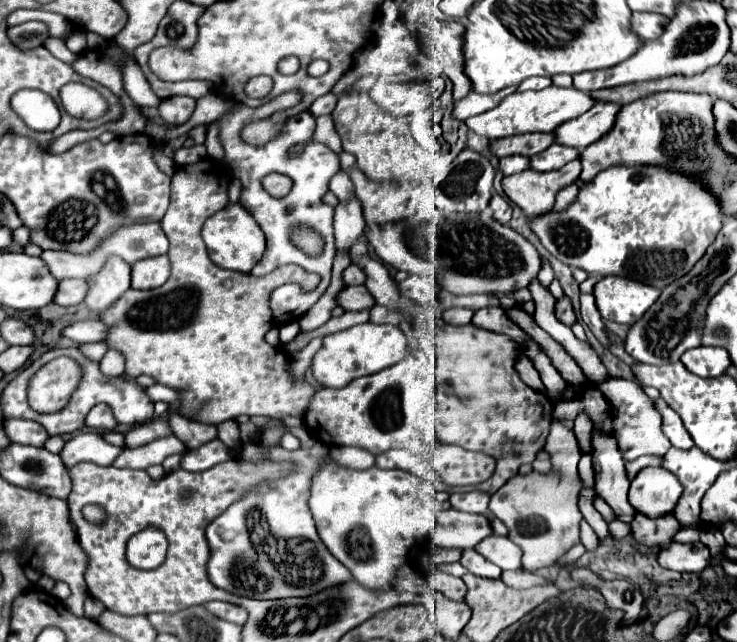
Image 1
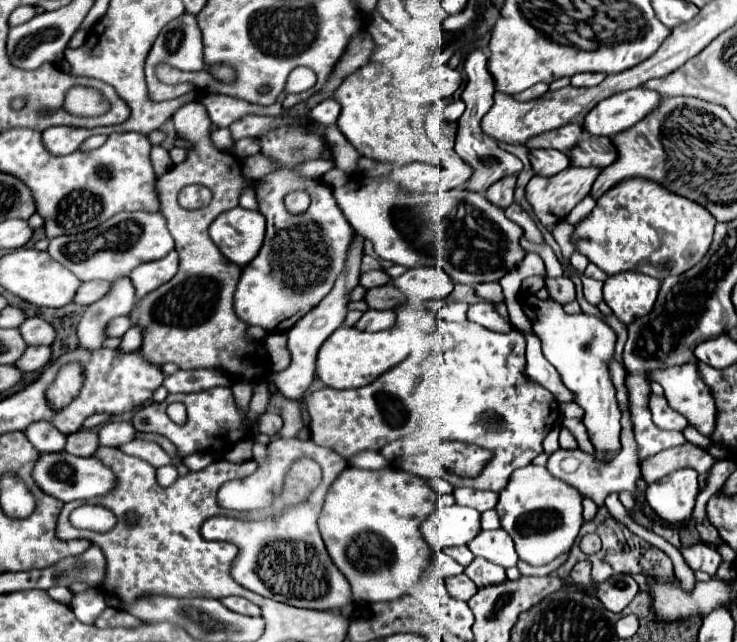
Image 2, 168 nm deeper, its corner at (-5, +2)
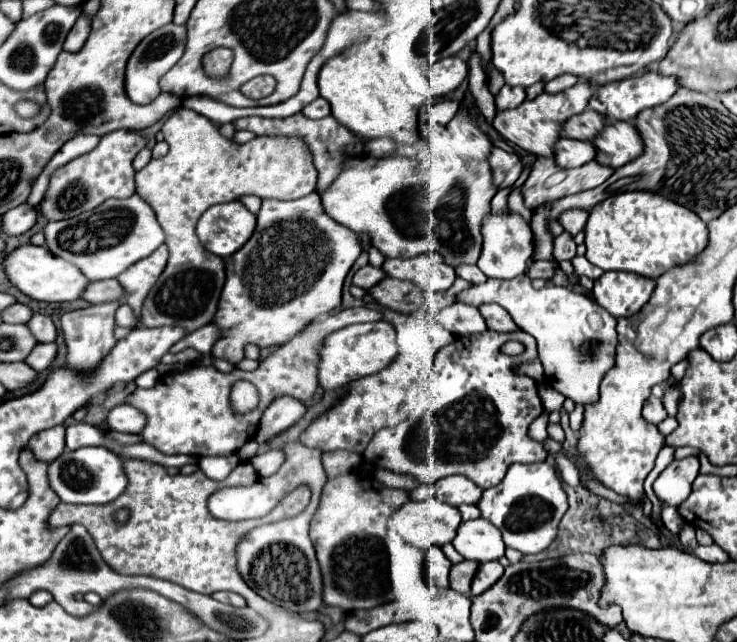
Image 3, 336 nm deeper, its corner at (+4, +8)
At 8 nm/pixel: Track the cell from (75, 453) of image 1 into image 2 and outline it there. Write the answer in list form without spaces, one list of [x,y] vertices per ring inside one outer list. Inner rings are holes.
[[[117,421],[117,423],[105,423],[99,429],[99,443],[107,447],[119,447],[135,437],[135,427],[131,421]]]

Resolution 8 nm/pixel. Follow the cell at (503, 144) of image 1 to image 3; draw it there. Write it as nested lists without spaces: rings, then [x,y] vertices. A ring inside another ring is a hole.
[[[586,109],[584,113],[576,115],[576,117],[570,117],[560,129],[560,137],[566,137],[566,139],[578,139],[578,141],[590,141],[604,125],[604,117],[600,117],[596,111],[592,109]]]

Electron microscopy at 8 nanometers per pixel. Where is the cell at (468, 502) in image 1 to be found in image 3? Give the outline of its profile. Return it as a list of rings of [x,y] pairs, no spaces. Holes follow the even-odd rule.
[[[450,475],[434,483],[434,497],[458,507],[462,503],[478,503],[482,497],[482,489],[460,475]]]

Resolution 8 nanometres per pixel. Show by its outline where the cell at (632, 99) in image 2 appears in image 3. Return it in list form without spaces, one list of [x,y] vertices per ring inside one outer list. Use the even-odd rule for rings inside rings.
[[[648,71],[640,77],[610,81],[604,87],[598,87],[596,93],[592,95],[588,107],[594,109],[596,113],[608,117],[610,121],[632,121],[642,109],[648,109],[648,107],[668,101],[676,91],[678,91],[678,85],[676,85],[674,77],[662,77],[656,71]]]

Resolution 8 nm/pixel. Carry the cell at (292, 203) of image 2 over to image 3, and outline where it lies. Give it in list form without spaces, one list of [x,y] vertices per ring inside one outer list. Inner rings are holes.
[[[178,107],[162,125],[164,141],[170,145],[170,151],[162,159],[152,159],[142,171],[136,173],[136,193],[154,209],[158,223],[166,233],[166,245],[170,251],[170,259],[154,287],[150,289],[144,307],[142,307],[142,325],[144,327],[182,327],[186,333],[192,333],[204,325],[208,325],[218,309],[218,299],[224,287],[224,259],[218,255],[206,255],[206,249],[200,245],[196,235],[196,223],[202,213],[216,205],[234,201],[240,195],[256,195],[260,199],[300,199],[312,191],[316,191],[318,173],[312,163],[312,153],[304,145],[304,141],[296,137],[254,137],[252,141],[238,145],[230,143],[218,133],[218,127],[208,121],[204,115]]]

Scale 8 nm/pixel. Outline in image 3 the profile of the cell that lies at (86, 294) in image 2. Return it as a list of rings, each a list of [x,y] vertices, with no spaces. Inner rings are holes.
[[[104,279],[104,281],[90,281],[86,289],[82,291],[82,299],[88,303],[104,303],[104,301],[114,301],[122,299],[124,289],[116,279]]]

